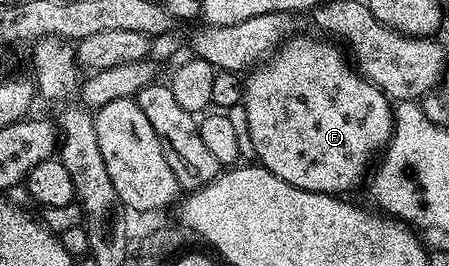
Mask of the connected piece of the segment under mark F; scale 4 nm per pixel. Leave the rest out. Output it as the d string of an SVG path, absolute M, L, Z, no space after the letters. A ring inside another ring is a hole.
M298 35L295 39L293 37L287 38L266 62L258 64L245 76L240 105L246 111L248 117L248 133L254 150L253 158L261 166L266 167L272 173L276 173L276 177L280 177L280 181L288 181L288 185L296 185L296 189L304 189L312 193L324 193L325 195L338 195L339 193L346 193L342 191L352 190L362 178L364 178L363 180L367 178L376 156L389 143L394 132L394 107L391 99L382 90L376 85L372 85L364 76L358 74L344 51L344 56L342 56L342 51L338 48L341 46L337 42L326 37L318 38L322 39L313 39L310 35Z

